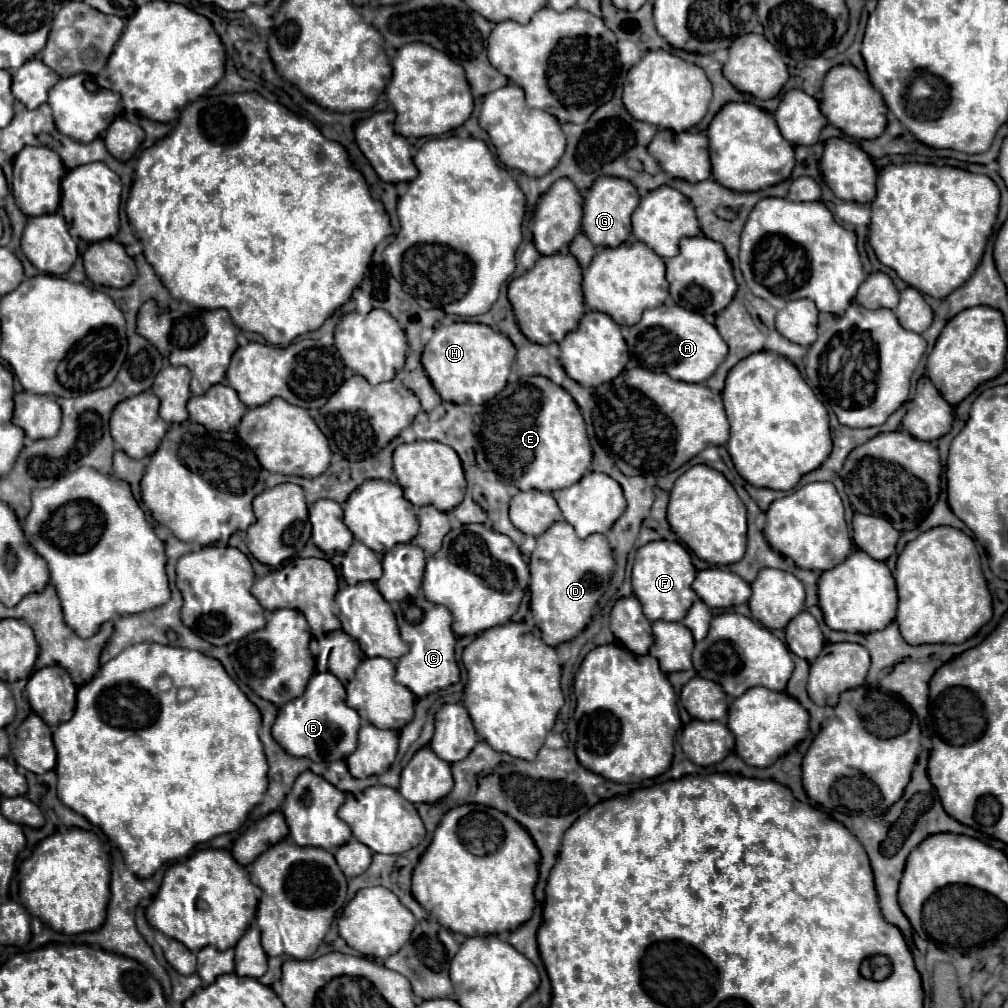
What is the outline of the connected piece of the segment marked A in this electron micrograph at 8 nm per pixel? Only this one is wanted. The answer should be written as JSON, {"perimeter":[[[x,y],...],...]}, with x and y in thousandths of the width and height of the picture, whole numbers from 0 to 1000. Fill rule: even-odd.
{"perimeter":[[[673,303],[643,307],[635,320],[619,324],[619,336],[625,346],[625,364],[637,362],[649,370],[661,370],[669,378],[679,380],[698,380],[722,350],[722,342],[708,322],[704,322],[696,313]]]}

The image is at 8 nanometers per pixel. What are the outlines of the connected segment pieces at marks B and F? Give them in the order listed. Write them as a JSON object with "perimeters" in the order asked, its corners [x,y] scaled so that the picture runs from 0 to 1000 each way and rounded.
{"perimeters":[[[[327,666],[312,668],[300,691],[278,701],[270,731],[290,751],[304,751],[313,757],[343,753],[353,743],[357,711],[343,699],[343,684]]],[[[647,537],[635,543],[627,563],[626,578],[643,616],[677,616],[690,596],[690,588],[687,586],[688,572],[690,564],[685,557],[683,547],[675,539]]]]}

